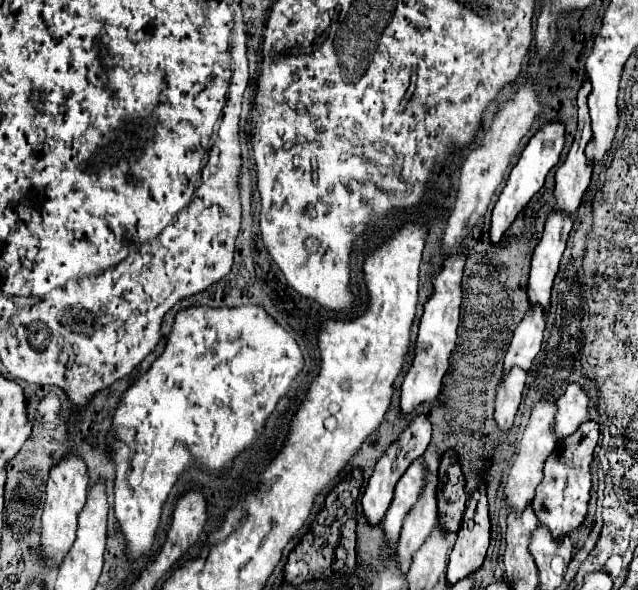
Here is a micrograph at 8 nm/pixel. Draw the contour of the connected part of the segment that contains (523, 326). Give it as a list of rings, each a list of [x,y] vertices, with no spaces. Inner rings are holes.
[[[531,304],[511,338],[509,350],[505,354],[505,370],[513,366],[519,366],[523,370],[531,368],[535,356],[541,350],[543,330],[545,330],[543,308],[539,304]]]

